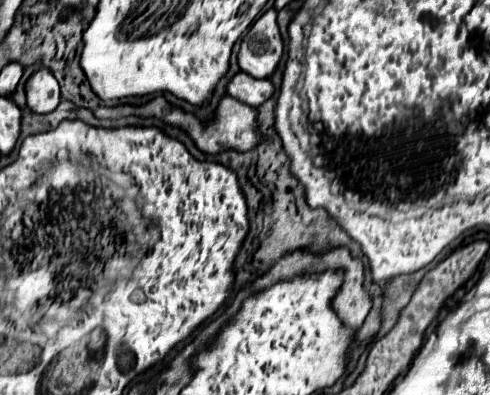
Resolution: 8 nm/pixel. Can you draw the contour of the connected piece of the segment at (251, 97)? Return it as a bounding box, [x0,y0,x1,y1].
[226,72,274,106]

